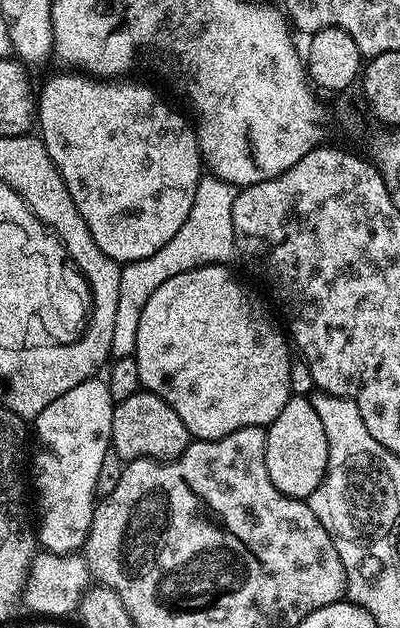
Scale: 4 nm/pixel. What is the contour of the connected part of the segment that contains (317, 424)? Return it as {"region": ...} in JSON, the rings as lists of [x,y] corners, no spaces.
{"region":[[[293,394],[282,411],[265,430],[266,469],[274,487],[292,499],[307,499],[321,483],[328,467],[329,445],[326,433],[309,396]]]}

